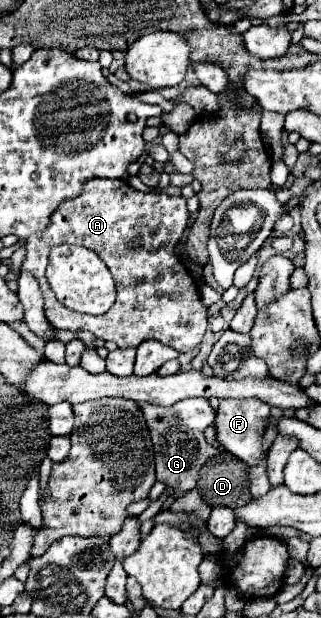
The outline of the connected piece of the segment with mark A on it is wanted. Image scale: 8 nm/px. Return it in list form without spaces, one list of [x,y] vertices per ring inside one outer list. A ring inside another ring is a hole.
[[[92,179],[84,185],[84,191],[80,197],[60,205],[60,209],[52,215],[52,223],[42,233],[42,237],[28,239],[26,259],[20,267],[20,271],[32,273],[34,279],[40,283],[40,289],[42,289],[42,295],[46,301],[44,303],[46,317],[56,329],[90,331],[104,341],[114,341],[118,347],[138,347],[146,339],[156,339],[164,345],[174,347],[180,353],[186,353],[186,351],[192,351],[202,341],[206,327],[208,327],[208,307],[202,305],[200,291],[198,291],[194,279],[190,277],[184,263],[176,255],[176,245],[184,237],[188,221],[190,221],[190,213],[188,213],[184,197],[170,197],[166,193],[142,193],[142,191],[132,189],[128,185],[128,181],[124,181],[124,179]],[[62,243],[76,243],[76,245],[84,245],[84,247],[92,249],[112,271],[112,277],[114,277],[116,289],[118,289],[118,297],[108,313],[98,315],[98,317],[74,313],[72,309],[60,305],[58,299],[54,297],[44,271],[48,265],[50,247],[62,245]]]

